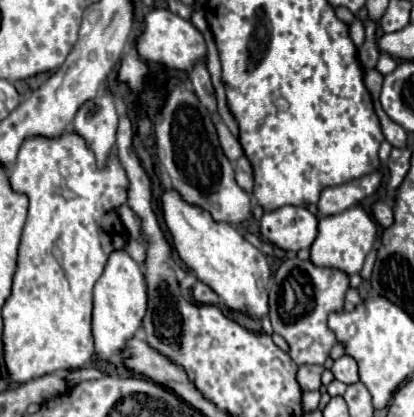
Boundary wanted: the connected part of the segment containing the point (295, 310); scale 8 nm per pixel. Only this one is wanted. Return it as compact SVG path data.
M286 259L278 271L272 275L268 281L268 317L272 323L274 333L282 335L290 347L290 357L294 359L296 365L322 365L328 359L328 353L332 345L336 343L336 337L332 335L328 327L328 315L332 311L342 311L344 309L344 295L348 291L348 275L344 275L338 269L326 269L326 267L316 267L310 261L300 261L300 259Z

